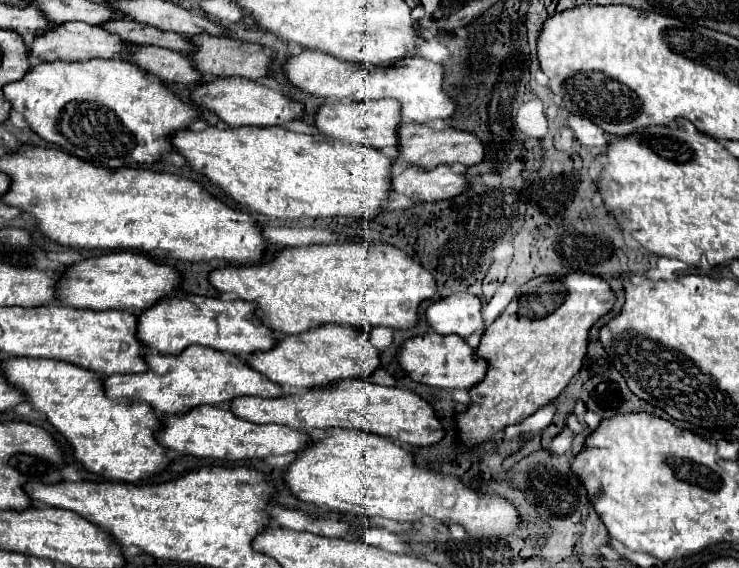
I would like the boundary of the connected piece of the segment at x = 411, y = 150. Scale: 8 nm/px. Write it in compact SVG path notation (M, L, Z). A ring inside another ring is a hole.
M402 123L398 127L396 151L402 161L420 169L434 169L438 165L454 165L454 163L462 163L468 167L468 165L480 163L484 157L484 147L480 139L476 139L474 135L466 131L458 131L458 129L436 131L428 125L418 125L418 123Z

